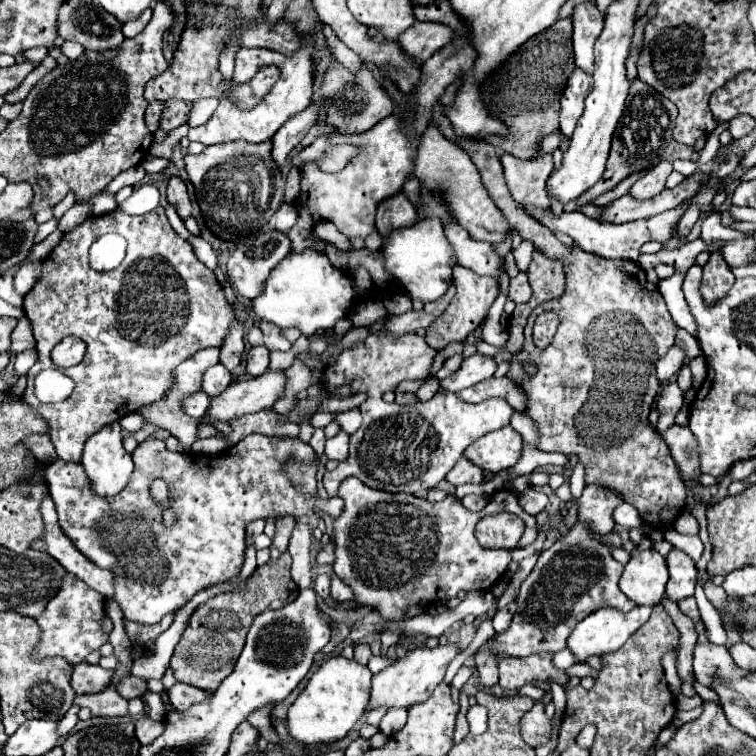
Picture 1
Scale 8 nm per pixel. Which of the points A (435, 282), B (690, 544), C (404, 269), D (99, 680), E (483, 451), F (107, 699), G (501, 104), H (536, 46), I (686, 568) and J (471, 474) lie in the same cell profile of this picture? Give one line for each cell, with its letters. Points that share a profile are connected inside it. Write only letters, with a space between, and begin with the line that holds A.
A C
B
D
E
F
G H
I
J

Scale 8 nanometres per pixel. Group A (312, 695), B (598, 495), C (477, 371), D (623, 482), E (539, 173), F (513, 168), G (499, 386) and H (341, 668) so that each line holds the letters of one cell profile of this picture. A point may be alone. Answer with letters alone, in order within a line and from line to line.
A H
B
C
D
E F
G

